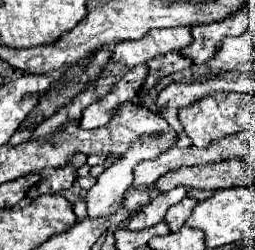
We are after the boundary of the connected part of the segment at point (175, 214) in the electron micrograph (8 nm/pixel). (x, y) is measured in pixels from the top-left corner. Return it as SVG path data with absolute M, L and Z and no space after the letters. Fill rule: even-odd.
M186 197L186 199L182 199L180 203L176 203L176 205L172 205L172 207L168 209L168 213L166 213L164 219L166 219L170 231L180 231L180 229L182 229L182 225L186 223L190 211L196 207L196 203L198 203L196 199Z

